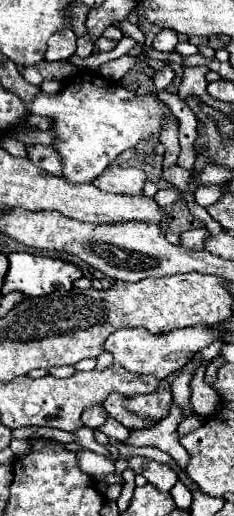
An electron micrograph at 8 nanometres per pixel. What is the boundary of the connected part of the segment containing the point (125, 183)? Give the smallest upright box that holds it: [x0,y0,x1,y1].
[91,166,147,194]

